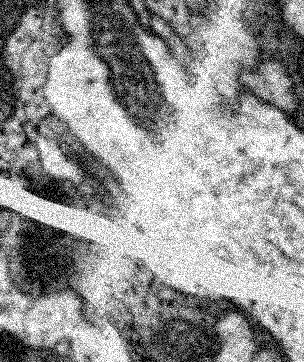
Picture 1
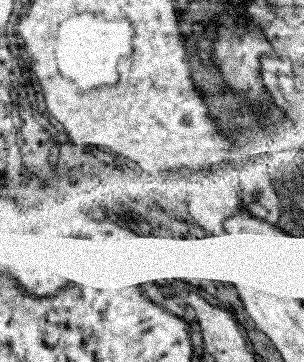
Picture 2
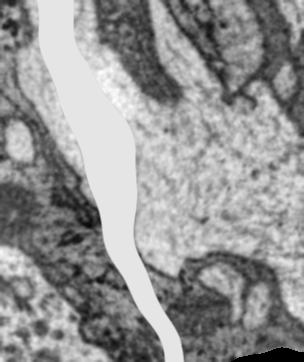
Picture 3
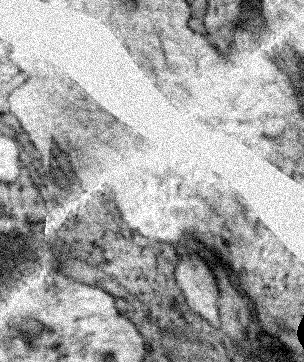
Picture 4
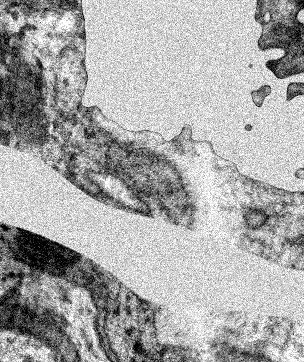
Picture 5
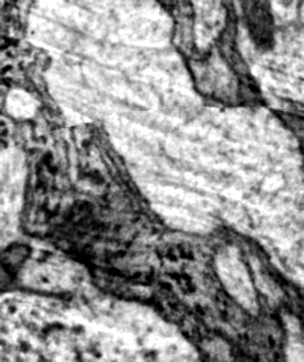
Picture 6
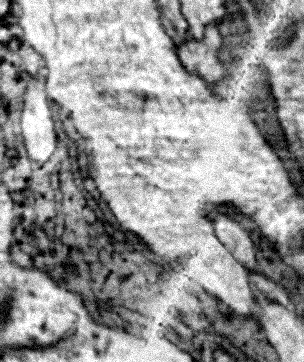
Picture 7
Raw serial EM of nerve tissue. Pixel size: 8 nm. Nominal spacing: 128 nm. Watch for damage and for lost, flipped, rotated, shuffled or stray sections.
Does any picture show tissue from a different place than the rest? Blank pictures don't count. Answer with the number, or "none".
none

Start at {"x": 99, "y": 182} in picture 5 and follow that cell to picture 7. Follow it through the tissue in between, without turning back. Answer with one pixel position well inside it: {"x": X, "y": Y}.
{"x": 38, "y": 129}

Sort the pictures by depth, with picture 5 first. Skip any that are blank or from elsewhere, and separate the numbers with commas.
5, 1, 3, 4, 6, 7, 2

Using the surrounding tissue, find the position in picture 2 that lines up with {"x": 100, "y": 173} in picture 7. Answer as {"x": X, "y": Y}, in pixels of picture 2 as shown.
{"x": 48, "y": 102}

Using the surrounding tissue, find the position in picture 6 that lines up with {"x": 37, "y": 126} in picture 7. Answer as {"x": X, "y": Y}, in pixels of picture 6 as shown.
{"x": 18, "y": 76}

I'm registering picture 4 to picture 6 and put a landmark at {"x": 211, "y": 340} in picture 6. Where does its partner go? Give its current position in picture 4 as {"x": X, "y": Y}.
{"x": 159, "y": 327}

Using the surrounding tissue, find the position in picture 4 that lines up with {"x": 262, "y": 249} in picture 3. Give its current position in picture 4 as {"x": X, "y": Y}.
{"x": 234, "y": 279}

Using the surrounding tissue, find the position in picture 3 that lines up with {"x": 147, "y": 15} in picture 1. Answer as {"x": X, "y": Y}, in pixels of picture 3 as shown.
{"x": 161, "y": 17}

